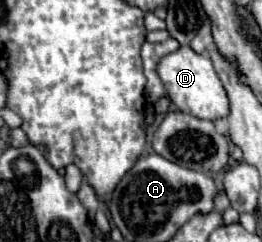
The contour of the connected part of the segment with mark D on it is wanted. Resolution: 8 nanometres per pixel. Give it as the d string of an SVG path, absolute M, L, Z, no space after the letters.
M179 46L179 50L163 56L157 64L157 74L171 98L171 102L185 114L203 118L203 120L215 120L223 118L229 112L229 100L225 94L225 88L211 64L211 60L205 54L197 54L189 46Z

